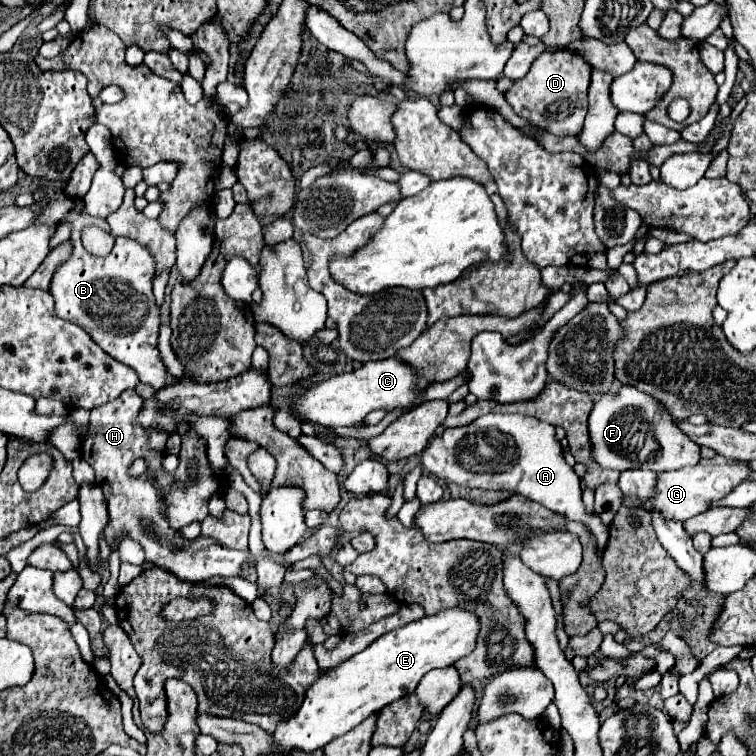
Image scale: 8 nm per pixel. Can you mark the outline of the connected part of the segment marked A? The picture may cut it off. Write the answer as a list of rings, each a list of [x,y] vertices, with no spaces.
[[[486,414],[478,420],[474,420],[470,426],[462,428],[446,428],[444,434],[434,436],[442,438],[444,442],[430,442],[420,458],[420,466],[426,468],[432,476],[444,482],[456,482],[460,486],[468,488],[484,488],[484,490],[508,490],[514,494],[520,494],[528,500],[534,500],[542,506],[546,506],[552,512],[558,512],[566,516],[568,520],[580,522],[588,528],[588,532],[596,540],[596,552],[604,552],[608,544],[608,526],[594,514],[588,512],[582,504],[582,492],[580,492],[580,478],[574,474],[572,466],[566,464],[560,444],[554,436],[554,428],[548,422],[522,416],[522,414]]]

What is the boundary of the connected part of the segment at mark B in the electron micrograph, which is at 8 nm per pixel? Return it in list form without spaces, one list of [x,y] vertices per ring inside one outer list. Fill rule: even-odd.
[[[38,186],[34,192],[34,202],[48,200],[49,204],[42,210],[42,216],[34,220],[34,224],[72,224],[72,256],[70,260],[62,262],[50,282],[50,294],[54,298],[56,314],[62,320],[74,322],[76,326],[84,328],[90,338],[112,358],[118,358],[126,366],[130,366],[140,382],[150,384],[154,390],[162,390],[170,384],[176,384],[178,378],[172,376],[158,352],[158,332],[160,332],[160,308],[152,294],[152,278],[154,278],[154,258],[148,252],[146,246],[138,244],[132,238],[118,236],[114,242],[114,248],[108,256],[98,258],[84,250],[80,240],[80,230],[84,226],[100,226],[104,230],[110,230],[108,222],[104,218],[94,218],[88,214],[82,214],[84,202],[80,198],[72,198],[62,188],[54,186]],[[100,316],[112,316],[112,328],[100,328],[96,326],[96,318]]]

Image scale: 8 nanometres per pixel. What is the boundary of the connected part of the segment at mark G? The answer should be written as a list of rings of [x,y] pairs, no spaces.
[[[736,462],[736,464],[724,464],[724,466],[686,466],[670,472],[658,474],[654,494],[650,498],[638,498],[638,496],[622,496],[622,506],[636,510],[644,508],[648,512],[660,512],[662,518],[666,520],[676,520],[676,522],[686,522],[688,518],[704,512],[712,500],[720,500],[726,494],[730,494],[738,484],[744,482],[744,478],[750,474],[750,468],[746,462]]]

